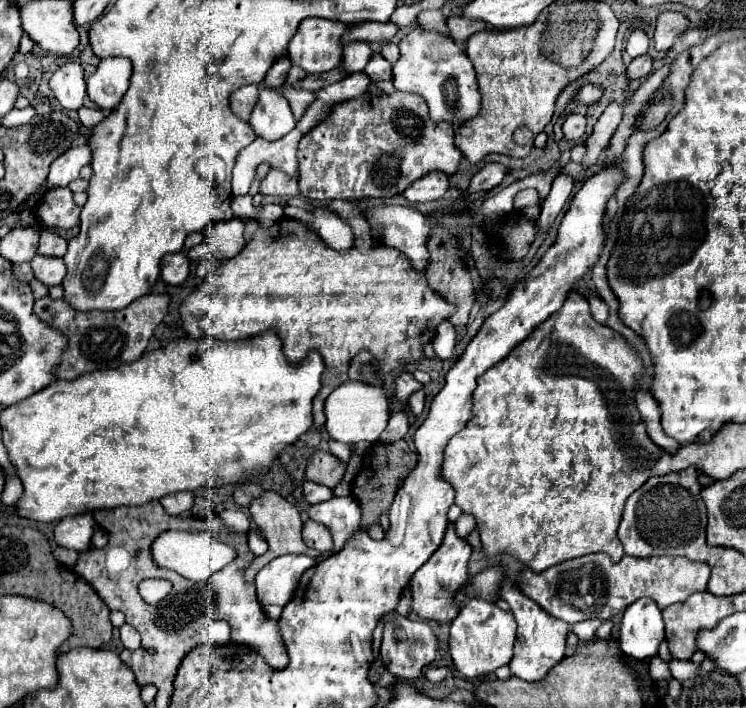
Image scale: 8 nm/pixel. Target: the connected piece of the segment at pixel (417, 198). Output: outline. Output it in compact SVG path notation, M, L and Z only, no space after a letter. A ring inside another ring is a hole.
M428 173L414 181L402 195L408 203L426 203L440 199L448 191L448 177L444 173Z

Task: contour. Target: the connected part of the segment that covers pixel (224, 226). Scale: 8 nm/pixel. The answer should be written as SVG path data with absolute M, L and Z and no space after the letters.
M234 217L228 223L216 223L206 231L210 255L216 259L230 259L244 247L244 221Z

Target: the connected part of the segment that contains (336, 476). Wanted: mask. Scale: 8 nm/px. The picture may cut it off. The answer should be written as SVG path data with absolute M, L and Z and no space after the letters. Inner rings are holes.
M314 451L312 457L308 459L306 479L334 489L342 481L344 471L346 463L338 461L334 455L330 455L328 451Z

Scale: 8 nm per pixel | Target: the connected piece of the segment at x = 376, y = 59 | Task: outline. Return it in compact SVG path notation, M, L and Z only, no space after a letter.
M372 53L366 69L368 77L372 81L382 81L382 79L390 79L392 77L392 63L388 63L380 53Z

